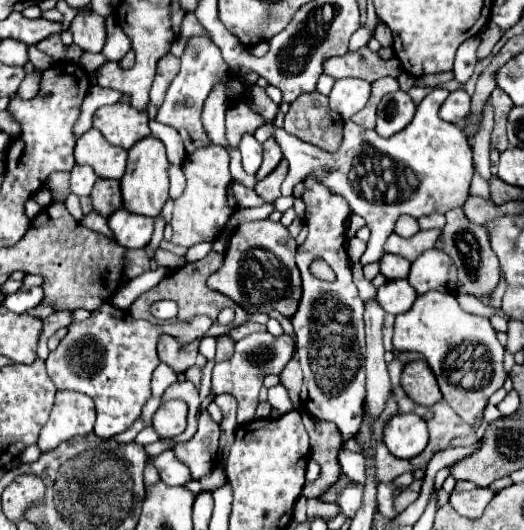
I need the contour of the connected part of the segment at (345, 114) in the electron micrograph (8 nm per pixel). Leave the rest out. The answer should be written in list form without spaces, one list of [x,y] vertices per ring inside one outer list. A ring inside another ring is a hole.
[[[340,79],[330,93],[330,109],[344,121],[356,115],[370,97],[370,83],[364,79]]]

